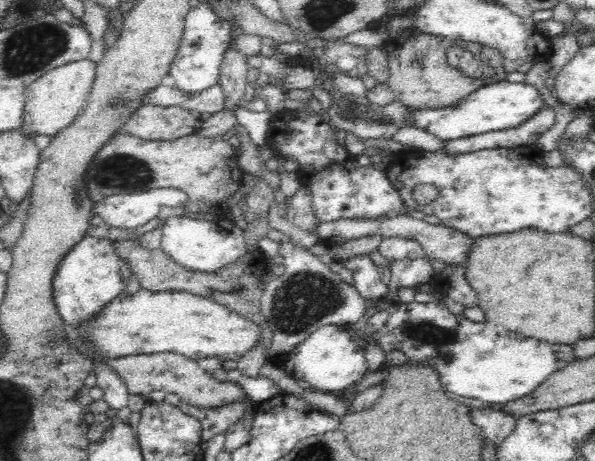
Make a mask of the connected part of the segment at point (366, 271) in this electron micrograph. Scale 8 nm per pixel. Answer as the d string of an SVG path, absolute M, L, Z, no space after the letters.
M362 255L341 264L353 273L354 287L370 305L381 300L389 292L387 285L381 281L380 269L371 261L369 255Z

